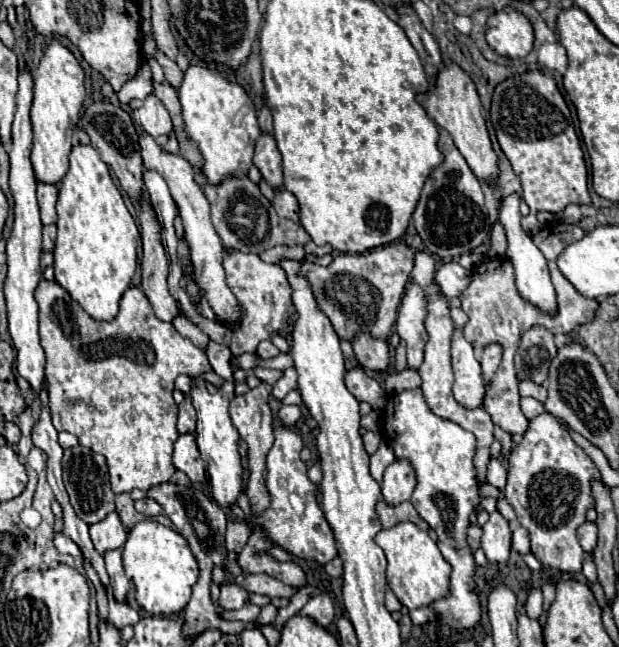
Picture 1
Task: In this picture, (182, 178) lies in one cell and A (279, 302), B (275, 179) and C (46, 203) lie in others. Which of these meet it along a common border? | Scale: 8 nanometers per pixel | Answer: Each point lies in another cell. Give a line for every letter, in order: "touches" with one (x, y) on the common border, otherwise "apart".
A: touches (231, 290)
B: apart
C: apart

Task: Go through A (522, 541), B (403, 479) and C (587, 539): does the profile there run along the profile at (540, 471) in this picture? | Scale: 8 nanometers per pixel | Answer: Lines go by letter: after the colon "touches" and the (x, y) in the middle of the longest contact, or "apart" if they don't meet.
A: touches (528, 535)
B: apart
C: touches (577, 537)

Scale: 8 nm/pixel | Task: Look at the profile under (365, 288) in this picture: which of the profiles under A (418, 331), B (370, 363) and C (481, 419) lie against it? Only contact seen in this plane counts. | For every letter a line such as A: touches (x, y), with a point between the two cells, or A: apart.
A: touches (399, 305)
B: touches (368, 335)
C: touches (413, 265)

